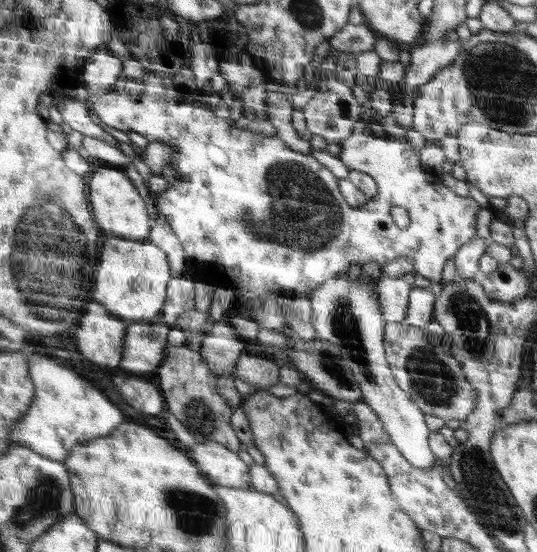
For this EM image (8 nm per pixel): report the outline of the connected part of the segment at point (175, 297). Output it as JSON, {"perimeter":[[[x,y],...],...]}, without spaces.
{"perimeter":[[[186,275],[172,277],[168,285],[166,308],[163,309],[165,323],[174,323],[179,315],[195,309],[194,307],[194,279]]]}

